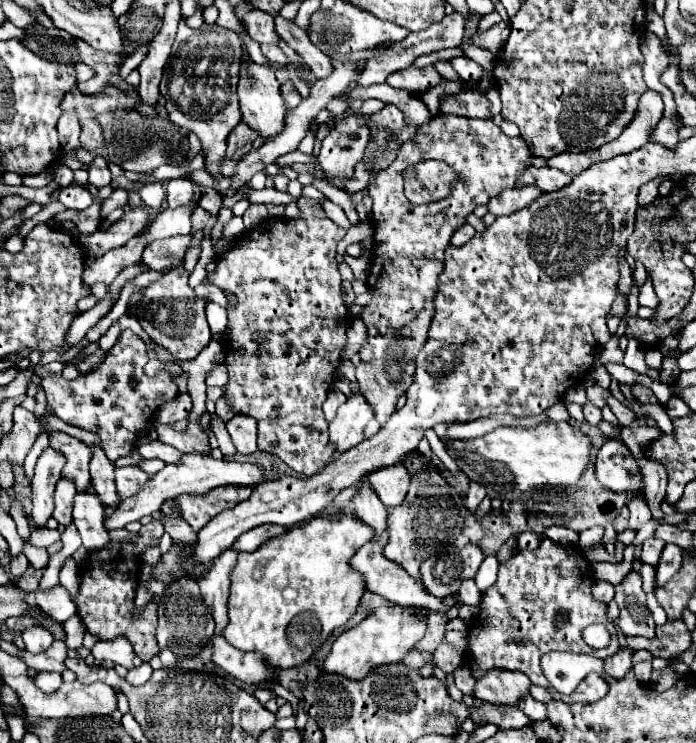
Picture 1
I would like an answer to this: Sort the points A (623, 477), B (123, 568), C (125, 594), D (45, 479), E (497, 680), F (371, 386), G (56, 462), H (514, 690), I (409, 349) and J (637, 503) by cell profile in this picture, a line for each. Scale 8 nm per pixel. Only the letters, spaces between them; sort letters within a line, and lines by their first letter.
A
B C
D G
E H
F I
J

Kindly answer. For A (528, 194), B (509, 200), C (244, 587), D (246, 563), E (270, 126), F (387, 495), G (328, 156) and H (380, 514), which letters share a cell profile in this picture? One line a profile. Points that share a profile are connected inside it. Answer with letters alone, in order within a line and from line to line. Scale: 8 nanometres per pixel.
A B
C D
E
F
G
H

